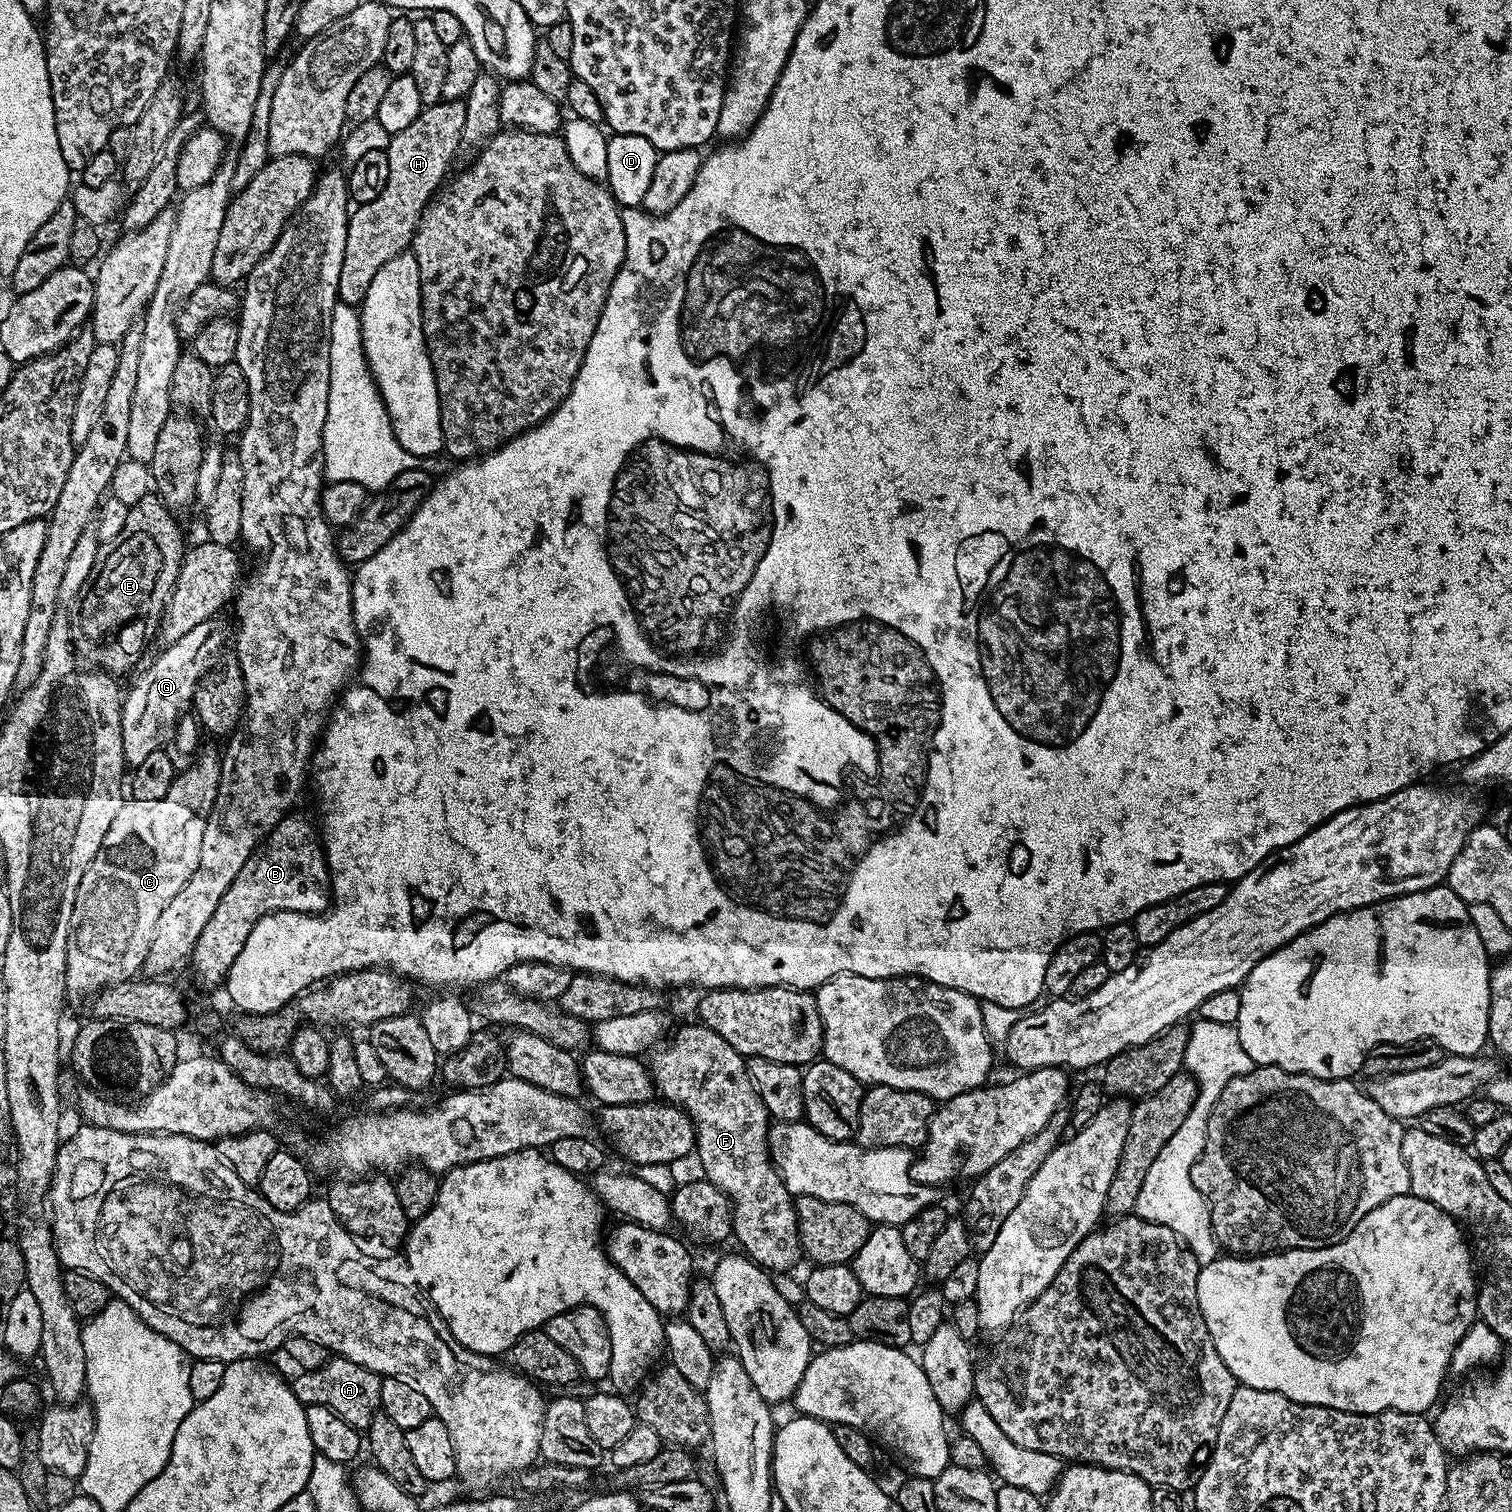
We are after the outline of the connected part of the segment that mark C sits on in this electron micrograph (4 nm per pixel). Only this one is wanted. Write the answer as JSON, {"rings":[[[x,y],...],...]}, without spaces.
{"rings":[[[201,751],[195,757],[192,767],[173,775],[172,784],[161,800],[129,799],[122,806],[122,810],[118,810],[118,818],[114,818],[114,822],[110,822],[110,830],[106,830],[106,838],[102,838],[102,846],[98,850],[94,862],[90,862],[86,874],[82,874],[78,894],[74,898],[74,914],[70,914],[70,930],[66,946],[66,974],[64,975],[64,983],[69,993],[90,992],[89,994],[92,994],[111,984],[133,979],[141,971],[150,951],[150,944],[154,942],[156,927],[162,918],[162,910],[166,910],[170,898],[174,898],[174,894],[178,894],[178,890],[182,890],[182,886],[186,886],[186,882],[190,882],[190,874],[194,874],[194,870],[198,870],[198,858],[202,854],[202,834],[206,830],[206,822],[212,813],[220,785],[220,761],[221,757],[217,753],[215,756],[212,752]]]}

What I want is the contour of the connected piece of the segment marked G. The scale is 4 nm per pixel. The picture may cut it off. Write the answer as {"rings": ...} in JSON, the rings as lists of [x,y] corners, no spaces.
{"rings":[[[213,618],[194,626],[190,634],[182,634],[178,642],[167,645],[164,653],[141,674],[132,689],[127,689],[120,709],[122,750],[125,765],[135,766],[146,762],[150,754],[160,752],[163,744],[173,743],[176,723],[191,705],[196,684],[208,671],[215,668],[225,655],[224,643],[229,643],[230,632],[224,629],[223,619]]]}

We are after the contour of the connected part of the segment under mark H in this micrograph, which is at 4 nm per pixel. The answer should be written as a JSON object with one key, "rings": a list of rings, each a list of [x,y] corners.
{"rings":[[[441,99],[438,104],[425,106],[406,130],[391,133],[392,141],[386,144],[390,162],[386,187],[374,202],[359,205],[348,217],[346,254],[342,254],[342,274],[338,274],[339,303],[363,304],[374,274],[411,245],[424,207],[441,191],[448,167],[460,152],[462,126],[466,126],[464,101]]]}

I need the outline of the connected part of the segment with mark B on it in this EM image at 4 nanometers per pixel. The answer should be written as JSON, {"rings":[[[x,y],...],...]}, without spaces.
{"rings":[[[293,811],[291,814],[278,821],[274,826],[271,834],[264,837],[260,841],[259,846],[250,854],[250,858],[246,858],[246,866],[242,866],[242,870],[238,870],[238,878],[234,878],[234,882],[230,882],[230,890],[226,890],[226,894],[222,894],[222,902],[214,904],[214,915],[210,917],[210,922],[206,922],[202,926],[200,935],[195,945],[192,947],[190,955],[190,963],[192,962],[192,972],[196,976],[200,976],[200,980],[208,988],[216,988],[227,981],[234,962],[238,958],[238,954],[242,954],[242,946],[246,946],[246,938],[250,938],[250,930],[254,930],[254,926],[264,916],[271,916],[273,912],[303,912],[305,914],[324,914],[329,911],[330,905],[333,903],[332,898],[332,873],[328,870],[328,857],[324,854],[321,841],[317,839],[318,828],[312,825],[312,820],[302,813]]]}

